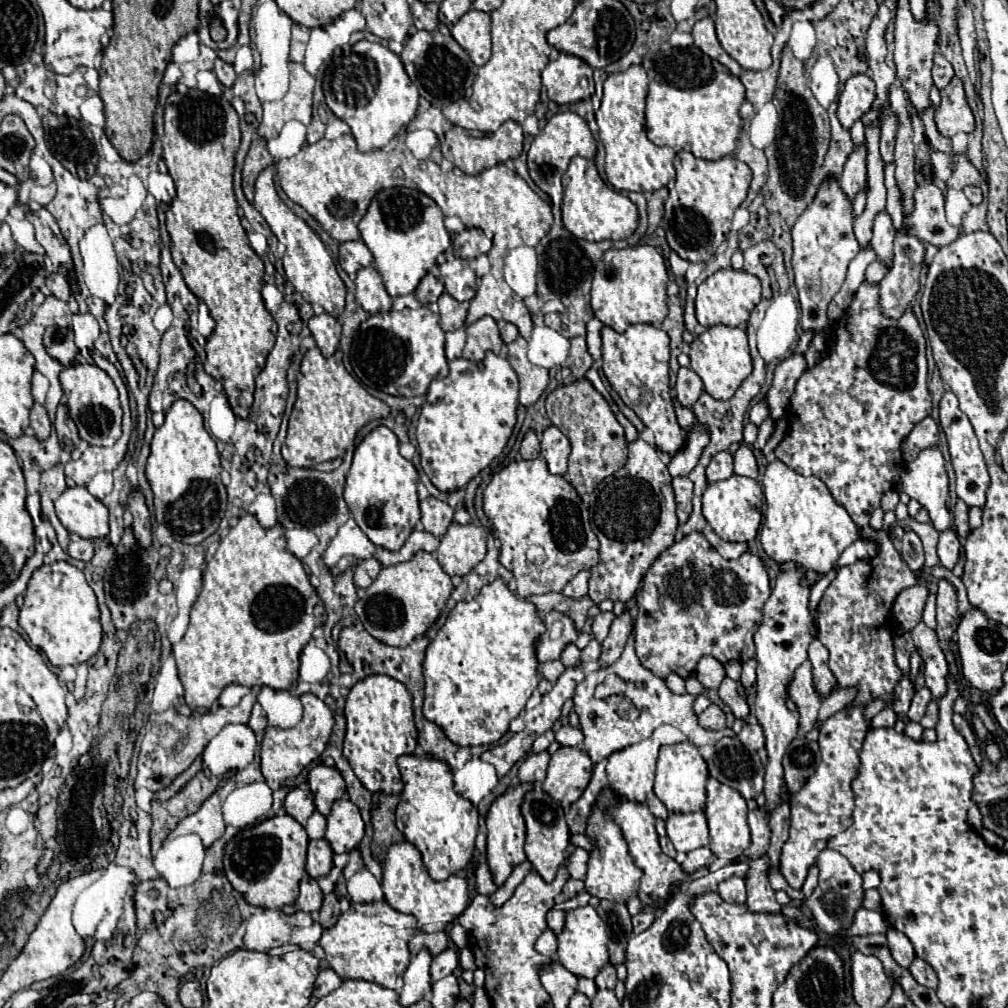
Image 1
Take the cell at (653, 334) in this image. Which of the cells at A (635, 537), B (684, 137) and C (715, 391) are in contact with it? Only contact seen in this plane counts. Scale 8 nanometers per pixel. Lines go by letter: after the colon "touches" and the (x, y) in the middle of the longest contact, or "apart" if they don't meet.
A: touches (660, 451)
B: apart
C: apart

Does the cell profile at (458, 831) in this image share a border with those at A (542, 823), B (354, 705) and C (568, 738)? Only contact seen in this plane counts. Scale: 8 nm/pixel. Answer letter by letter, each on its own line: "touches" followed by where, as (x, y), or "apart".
A: apart
B: touches (400, 771)
C: apart

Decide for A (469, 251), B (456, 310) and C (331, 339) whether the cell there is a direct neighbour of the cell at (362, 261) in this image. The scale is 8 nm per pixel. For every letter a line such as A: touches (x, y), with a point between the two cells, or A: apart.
A: apart
B: apart
C: apart

